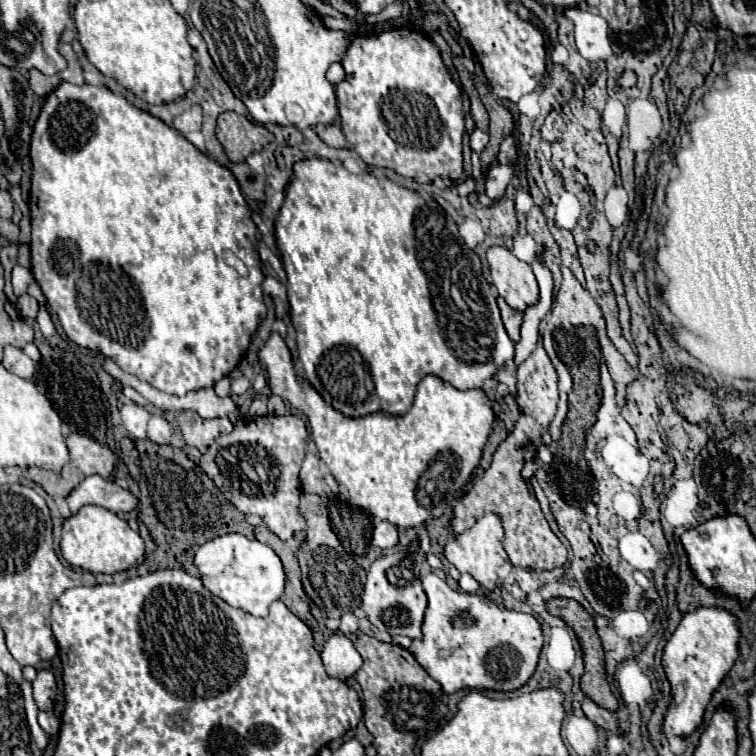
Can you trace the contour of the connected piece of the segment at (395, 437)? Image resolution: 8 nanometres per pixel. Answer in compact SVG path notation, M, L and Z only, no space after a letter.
M280 333L270 335L258 361L266 365L272 393L308 415L318 457L326 463L334 479L348 489L350 501L400 529L420 527L440 517L432 515L430 509L424 509L416 501L418 479L428 465L440 457L446 465L450 463L446 481L452 481L452 491L448 491L448 499L450 493L454 497L480 463L482 449L494 425L494 411L482 389L458 391L434 375L426 375L418 383L412 409L404 417L374 413L360 419L348 419L326 405L324 399L296 375L294 361L290 359L290 351Z

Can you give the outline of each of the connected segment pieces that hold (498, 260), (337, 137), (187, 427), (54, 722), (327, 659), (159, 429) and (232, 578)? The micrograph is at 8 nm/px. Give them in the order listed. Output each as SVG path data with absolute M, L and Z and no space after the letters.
M490 247L486 251L492 283L506 303L518 311L538 301L538 283L528 263L516 259L506 247Z
M316 125L316 133L318 133L318 137L320 137L326 145L330 145L330 147L334 147L334 149L344 149L344 147L348 147L348 141L346 141L342 129L336 127L336 125Z
M182 411L178 415L178 427L184 435L184 441L188 447L206 449L218 435L230 433L234 425L228 419L202 419L196 411Z
M40 711L40 713L38 713L38 725L46 731L46 735L56 735L56 733L58 733L58 727L60 727L60 721L56 719L54 713Z
M340 631L326 637L322 649L322 661L328 675L338 679L348 679L362 667L362 657L354 647L354 641L342 635Z
M152 415L150 423L148 423L148 439L158 445L164 445L170 441L170 435L172 435L172 429L170 429L168 421L160 415Z
M222 535L204 543L194 557L194 565L200 571L204 587L226 601L254 617L266 617L272 601L280 599L284 591L284 569L280 557L264 543L256 539L246 539L244 535Z

